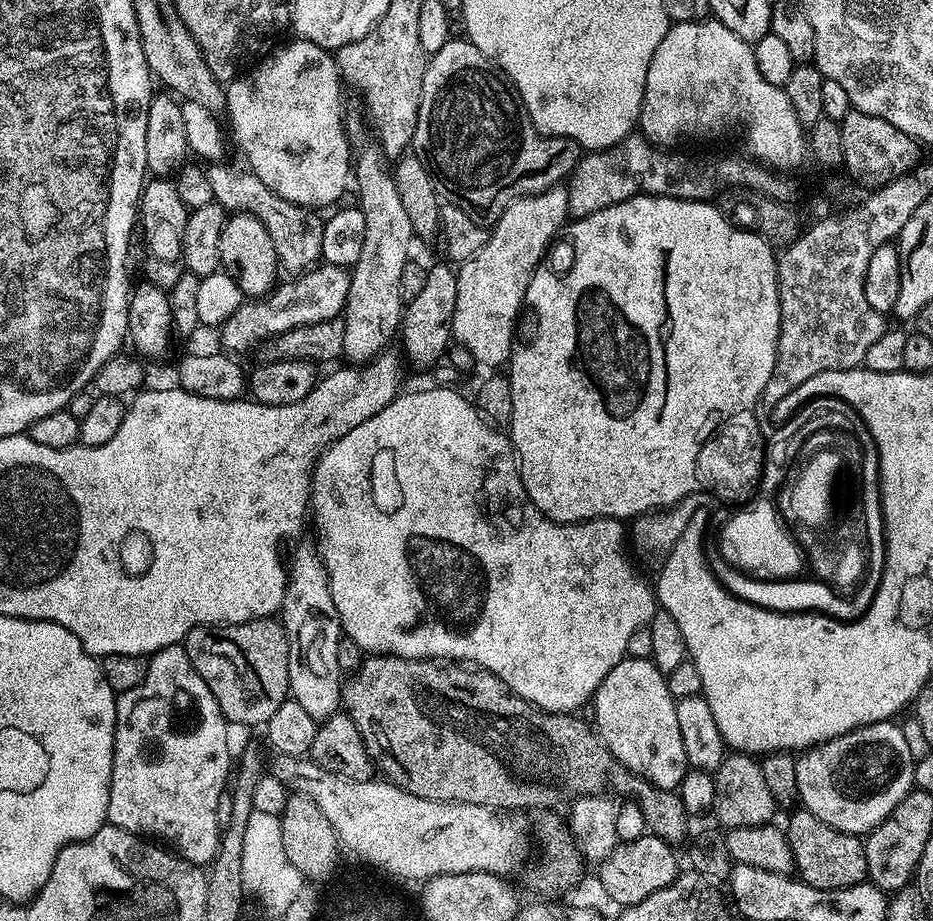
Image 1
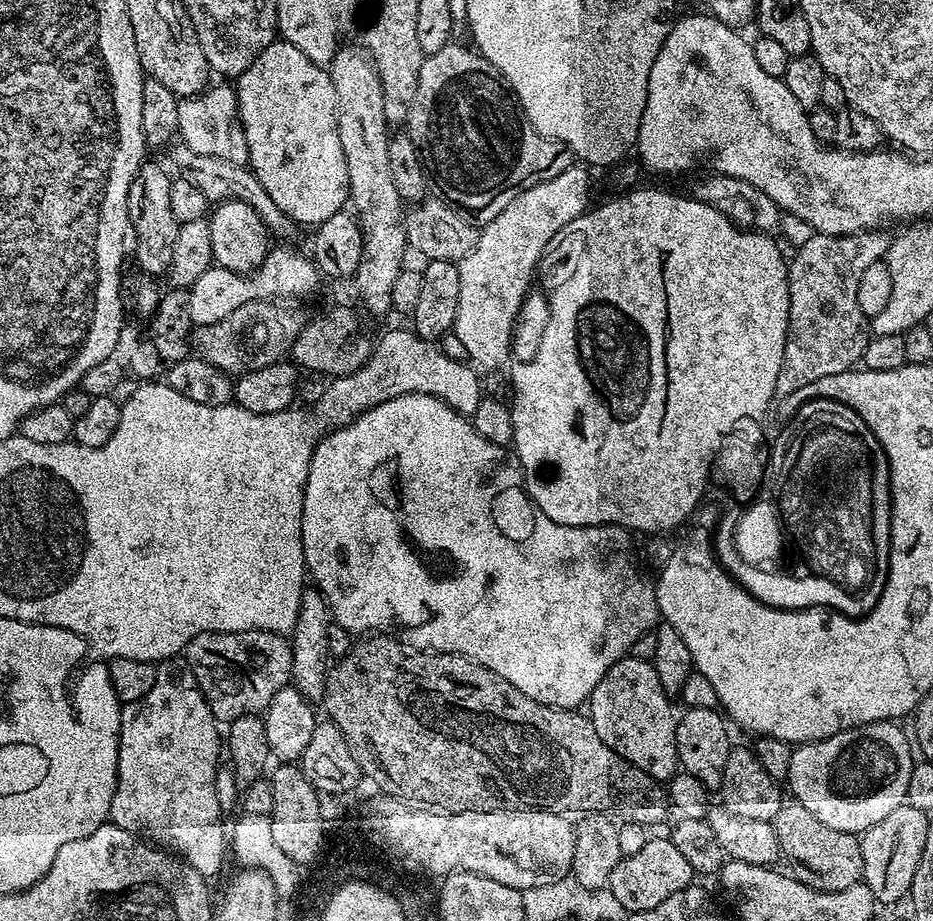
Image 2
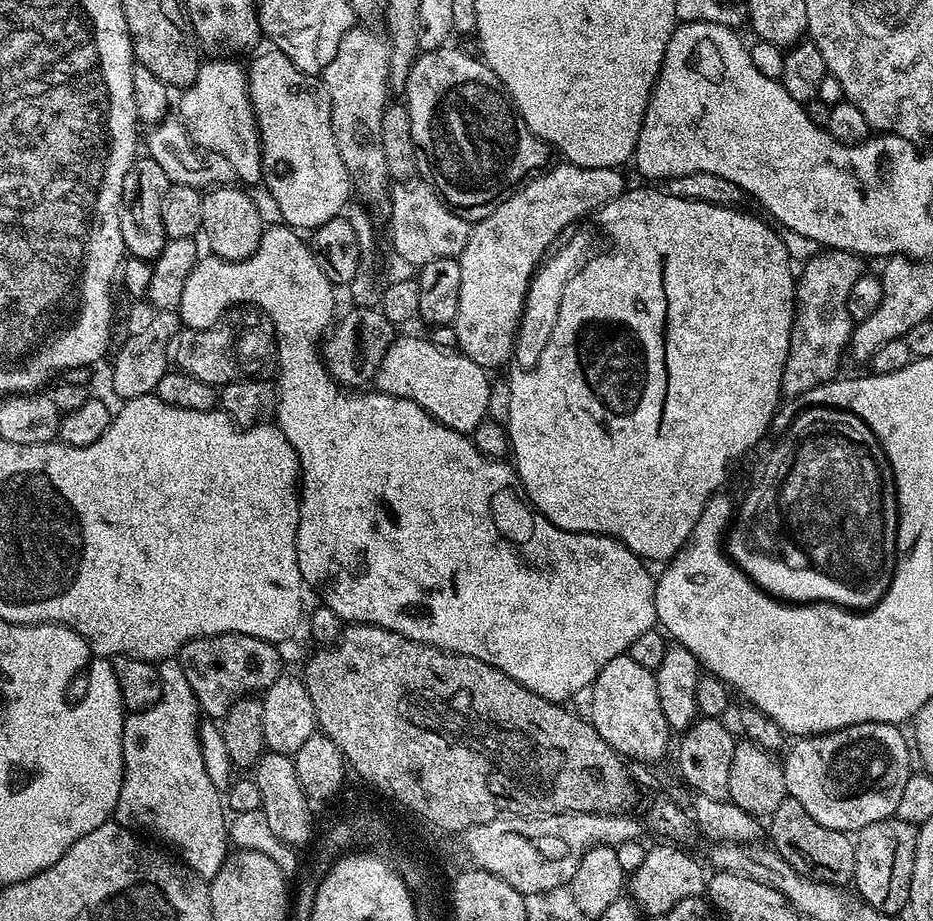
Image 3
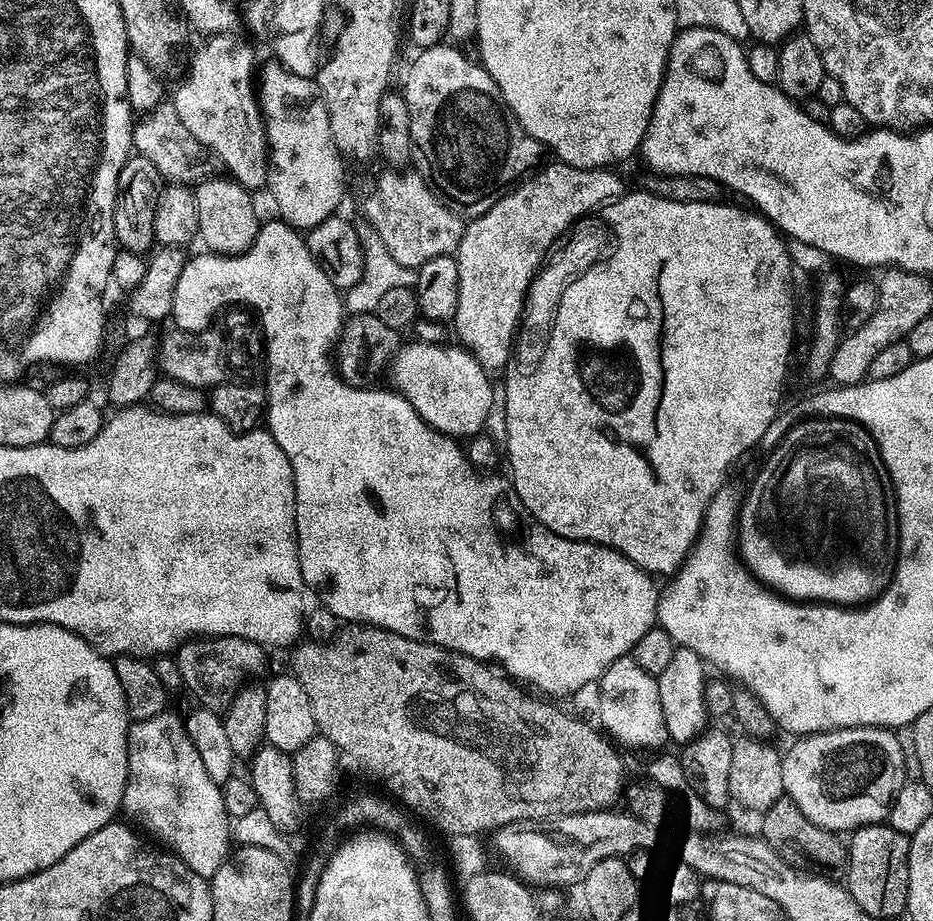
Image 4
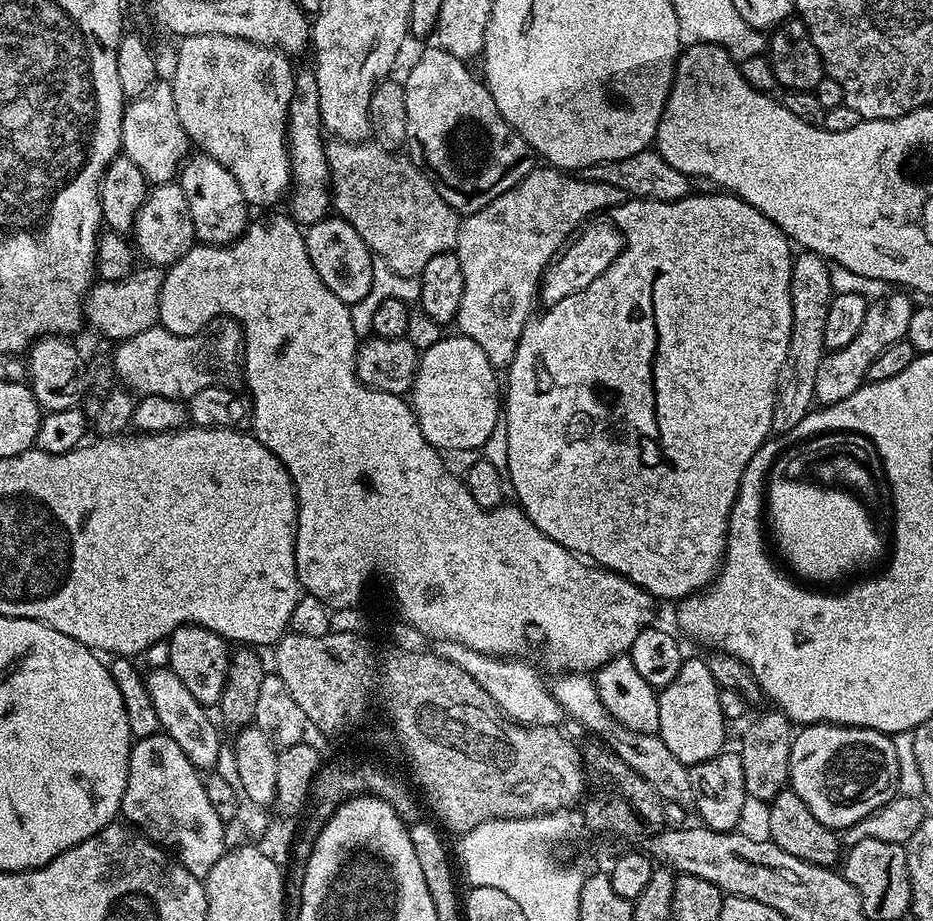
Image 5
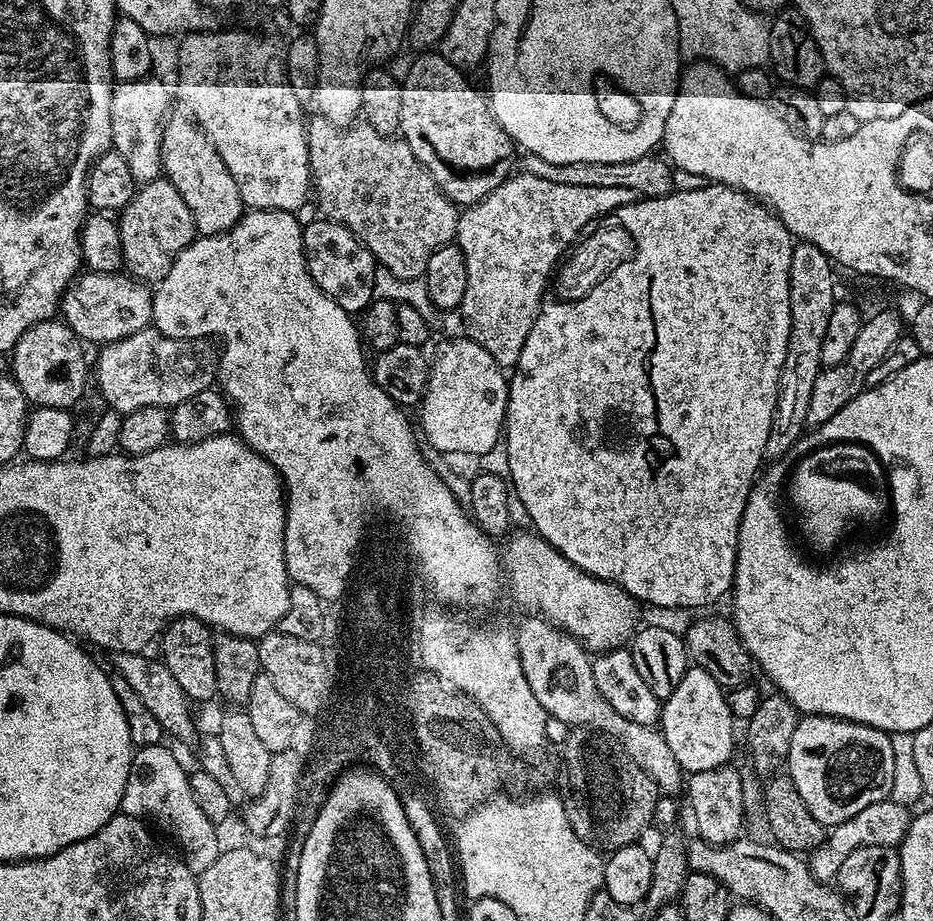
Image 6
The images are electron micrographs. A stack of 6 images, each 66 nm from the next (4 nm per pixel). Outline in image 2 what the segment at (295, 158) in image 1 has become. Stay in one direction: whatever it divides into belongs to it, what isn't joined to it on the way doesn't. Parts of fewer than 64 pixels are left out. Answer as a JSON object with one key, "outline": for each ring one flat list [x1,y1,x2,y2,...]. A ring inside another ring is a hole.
{"outline":[[277,38,273,40,270,46,266,46,266,50,262,50,262,54,258,54,258,58,254,58,254,62,250,62,250,66,243,74,235,77,234,89,237,98,237,109,240,111,241,125,245,130,246,145,249,146,248,164,257,176,258,182,262,184,263,189,270,194,271,201,282,210,282,214,288,216,296,226,301,226,301,224,319,226,322,222,326,222,326,218,345,211,350,200,348,195,348,171,346,170,346,154,342,150,342,138,338,138,336,95,334,94,331,71,325,65,315,64,313,60,306,58,306,54,302,54,302,50,298,50,298,46,294,46,282,38]]}

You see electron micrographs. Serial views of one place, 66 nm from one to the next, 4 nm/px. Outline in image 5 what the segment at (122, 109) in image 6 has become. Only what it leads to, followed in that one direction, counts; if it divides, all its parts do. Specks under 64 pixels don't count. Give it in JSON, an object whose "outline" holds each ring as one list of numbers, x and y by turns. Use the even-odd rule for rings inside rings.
{"outline":[[156,82,145,96,125,103,120,146,123,155,128,156,130,162,136,163,138,170,142,170,149,185,173,183,189,155,189,136,175,114,174,94,168,82]]}

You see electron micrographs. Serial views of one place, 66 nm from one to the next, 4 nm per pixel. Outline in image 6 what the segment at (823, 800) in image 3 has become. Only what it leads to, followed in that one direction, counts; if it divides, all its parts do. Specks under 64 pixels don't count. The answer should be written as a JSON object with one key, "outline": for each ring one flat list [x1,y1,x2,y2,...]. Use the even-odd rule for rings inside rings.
{"outline":[[805,715,794,730,794,738,790,738,786,772,794,786,798,786,806,810,810,810,820,824,831,826,846,822,846,818,854,818,858,810,889,799,894,783,891,735,865,724,855,724,853,720]]}

